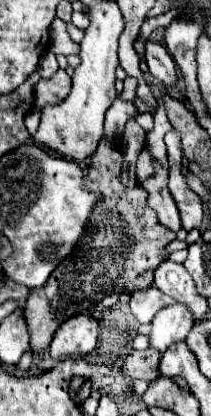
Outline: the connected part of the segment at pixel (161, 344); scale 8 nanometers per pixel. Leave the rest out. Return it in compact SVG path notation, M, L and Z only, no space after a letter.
M174 303L166 309L160 309L152 321L150 347L158 351L166 351L168 345L182 341L194 325L194 315L182 303Z

